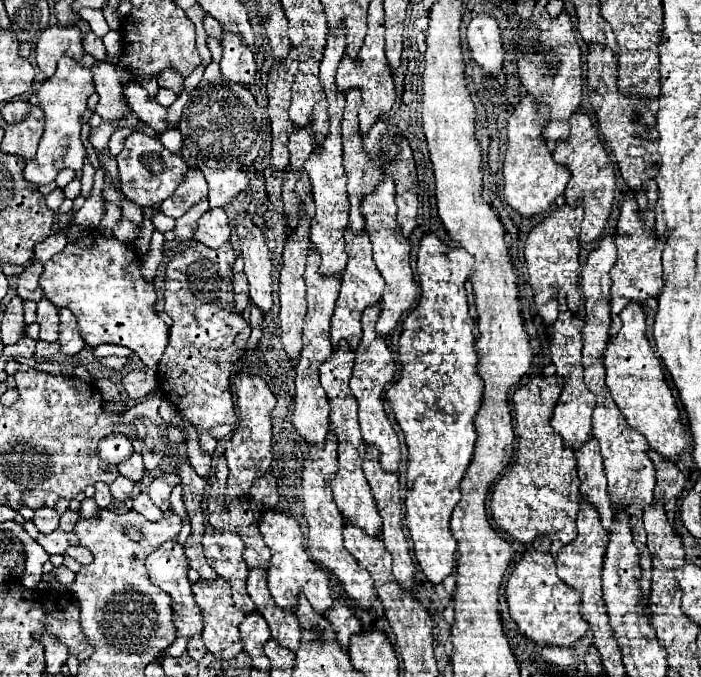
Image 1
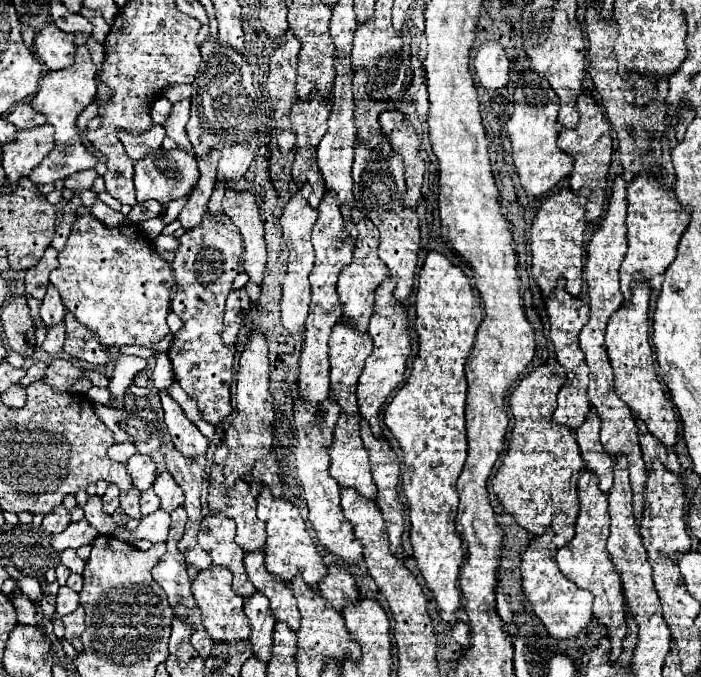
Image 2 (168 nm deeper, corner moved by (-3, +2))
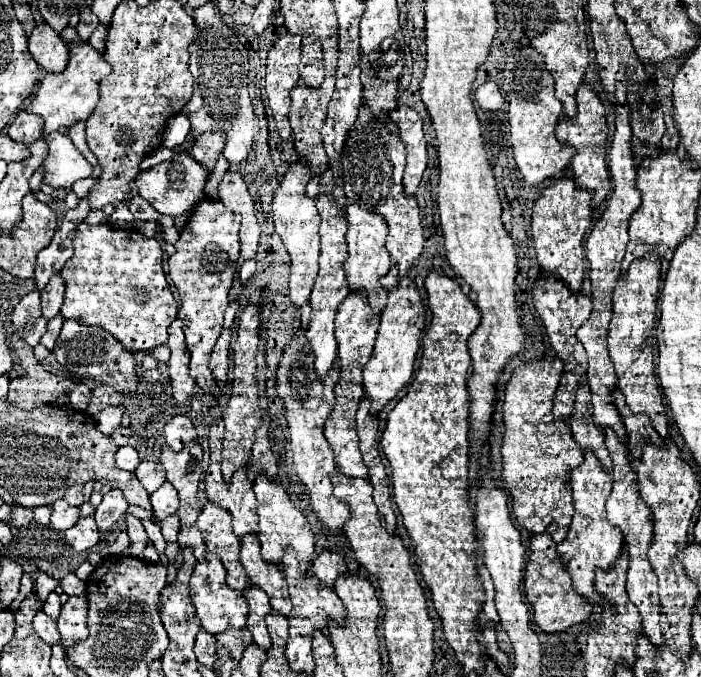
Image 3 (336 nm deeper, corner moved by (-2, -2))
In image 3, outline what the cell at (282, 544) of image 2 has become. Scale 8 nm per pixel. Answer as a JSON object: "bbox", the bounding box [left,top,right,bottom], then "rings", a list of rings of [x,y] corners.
{"bbox":[253,471,315,569],"rings":[[[263,471],[257,475],[255,483],[253,483],[255,495],[257,495],[257,515],[259,515],[259,525],[257,525],[257,539],[261,543],[261,555],[263,559],[271,561],[271,563],[279,563],[283,553],[287,551],[287,547],[293,547],[299,559],[301,569],[309,567],[309,561],[313,561],[315,557],[315,539],[313,539],[313,531],[309,521],[305,519],[305,515],[291,503],[289,493],[285,491],[283,485],[279,485],[277,481],[269,479]]]}

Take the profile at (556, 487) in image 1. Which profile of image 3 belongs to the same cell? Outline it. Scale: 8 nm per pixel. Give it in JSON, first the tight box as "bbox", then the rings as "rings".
{"bbox":[503,359,583,543],"rings":[[[539,359],[519,365],[507,387],[503,403],[503,481],[511,493],[513,513],[521,527],[531,533],[545,533],[553,523],[557,525],[553,539],[561,543],[567,535],[573,517],[573,497],[569,487],[569,473],[583,461],[583,451],[575,443],[567,423],[559,423],[553,413],[553,395],[563,373],[563,363],[555,359]]]}

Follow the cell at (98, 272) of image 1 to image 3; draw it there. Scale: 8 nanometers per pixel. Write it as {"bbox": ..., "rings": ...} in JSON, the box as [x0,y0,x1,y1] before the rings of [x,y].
{"bbox":[61,223,177,351],"rings":[[[81,223],[73,247],[75,255],[61,271],[67,285],[61,315],[83,325],[103,325],[129,351],[151,351],[167,343],[167,329],[177,317],[177,301],[163,273],[161,243],[139,231]]]}

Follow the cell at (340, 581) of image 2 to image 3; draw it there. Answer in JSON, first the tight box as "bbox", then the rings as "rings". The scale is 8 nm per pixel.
{"bbox":[313,551,347,587],"rings":[[[323,551],[321,555],[317,555],[313,559],[313,573],[329,587],[333,587],[335,579],[339,575],[345,575],[347,573],[347,567],[345,567],[345,561],[343,557],[337,553],[337,551]]]}

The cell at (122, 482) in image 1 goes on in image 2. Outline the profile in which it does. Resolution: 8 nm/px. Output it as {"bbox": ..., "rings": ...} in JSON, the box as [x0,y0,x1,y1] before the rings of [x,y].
{"bbox":[120,485,142,517],"rings":[[[132,485],[132,489],[120,493],[120,507],[124,509],[126,515],[130,515],[130,517],[142,517],[142,515],[140,515],[138,499],[140,499],[140,491],[138,491],[134,485]]]}

